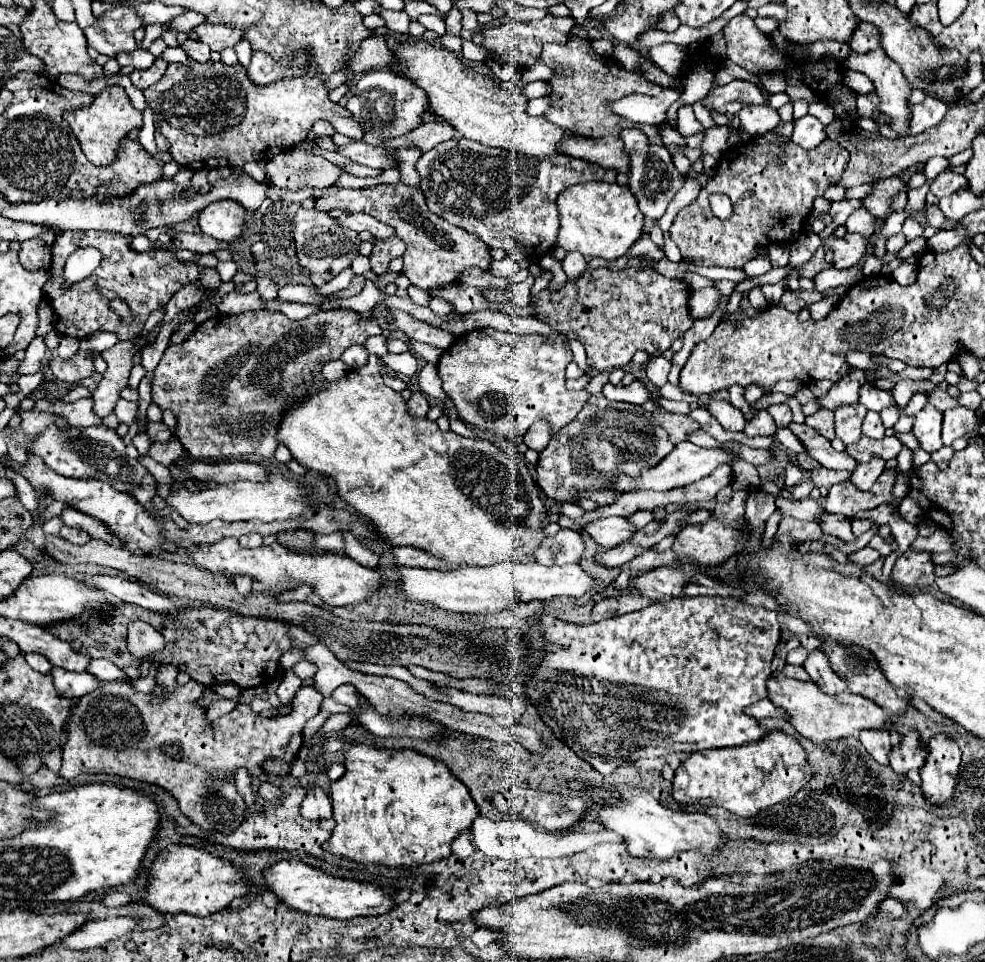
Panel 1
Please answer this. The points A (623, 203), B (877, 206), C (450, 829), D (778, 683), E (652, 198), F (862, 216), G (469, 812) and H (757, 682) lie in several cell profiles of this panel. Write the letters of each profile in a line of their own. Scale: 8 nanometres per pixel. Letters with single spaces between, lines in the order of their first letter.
A
B
C G
D
E
F
H

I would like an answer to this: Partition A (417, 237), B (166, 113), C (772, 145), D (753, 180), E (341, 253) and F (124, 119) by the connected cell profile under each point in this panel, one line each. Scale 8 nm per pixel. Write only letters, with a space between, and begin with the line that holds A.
A
B
C D
E
F

